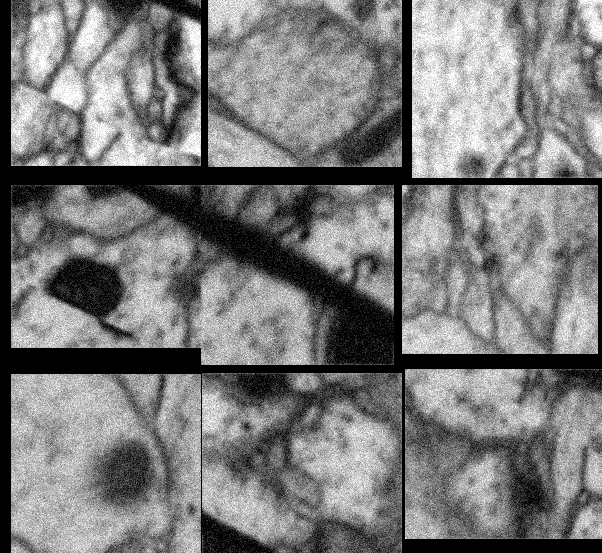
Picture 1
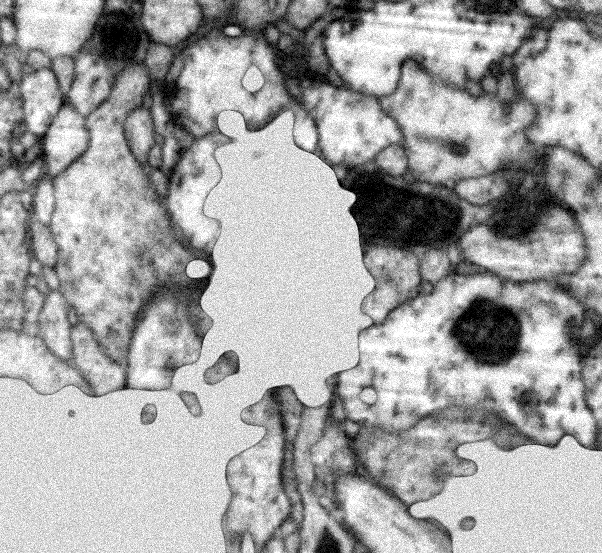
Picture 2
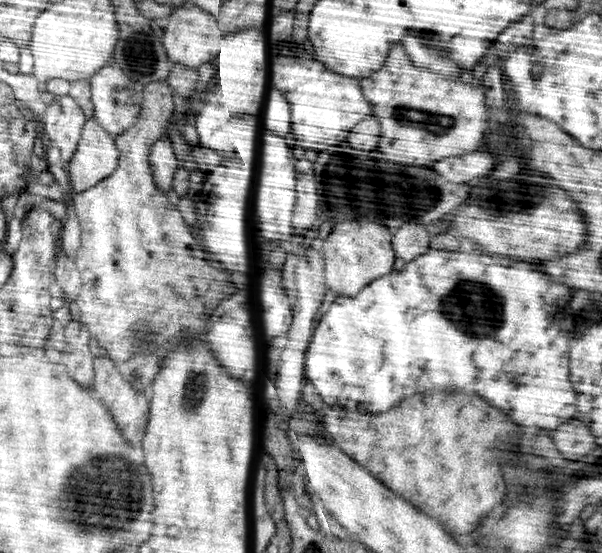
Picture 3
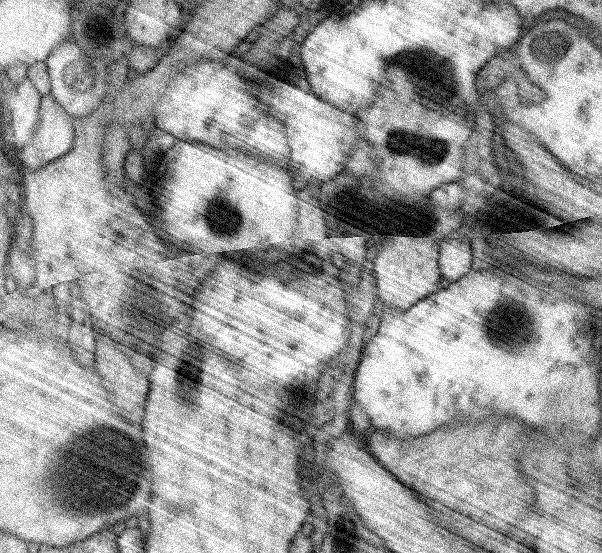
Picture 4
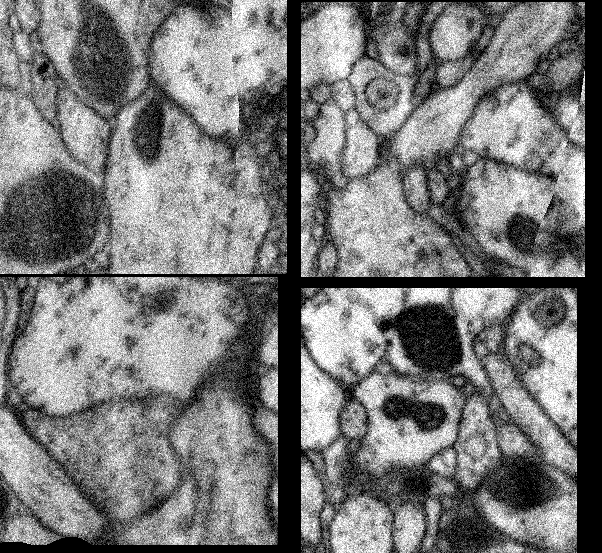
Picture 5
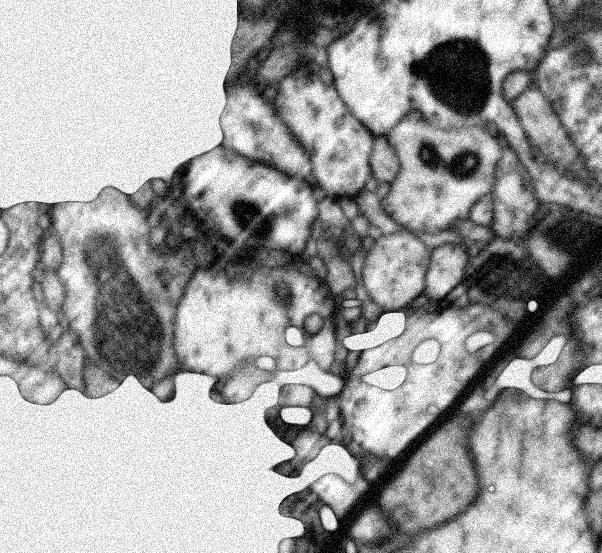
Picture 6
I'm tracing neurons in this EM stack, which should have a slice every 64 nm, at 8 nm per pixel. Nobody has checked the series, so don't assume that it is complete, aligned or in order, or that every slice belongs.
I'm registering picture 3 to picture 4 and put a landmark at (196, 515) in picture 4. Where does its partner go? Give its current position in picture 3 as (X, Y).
(196, 542)

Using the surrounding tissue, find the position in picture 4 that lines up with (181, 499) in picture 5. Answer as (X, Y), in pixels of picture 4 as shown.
(526, 523)

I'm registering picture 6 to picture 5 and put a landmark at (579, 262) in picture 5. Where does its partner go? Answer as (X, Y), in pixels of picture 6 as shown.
(302, 287)

